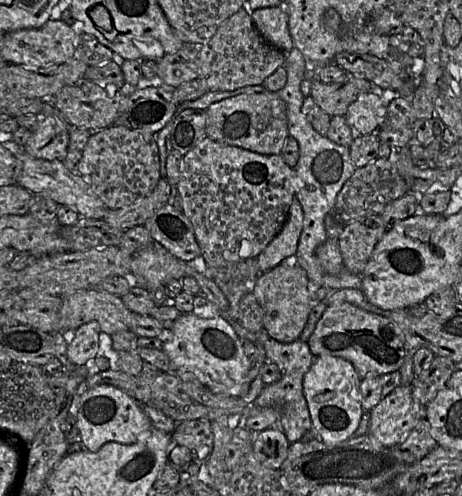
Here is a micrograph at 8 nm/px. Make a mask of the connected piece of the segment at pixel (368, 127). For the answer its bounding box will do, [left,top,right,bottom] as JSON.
[344,90,399,135]

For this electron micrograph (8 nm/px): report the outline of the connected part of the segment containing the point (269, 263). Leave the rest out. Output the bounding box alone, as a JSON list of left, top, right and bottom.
[255,197,303,273]

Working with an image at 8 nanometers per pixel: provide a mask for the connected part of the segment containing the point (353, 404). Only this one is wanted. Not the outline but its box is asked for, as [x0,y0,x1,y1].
[303,356,365,443]

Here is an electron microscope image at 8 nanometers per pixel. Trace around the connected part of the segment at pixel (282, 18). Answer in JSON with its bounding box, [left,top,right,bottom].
[251,5,294,52]

